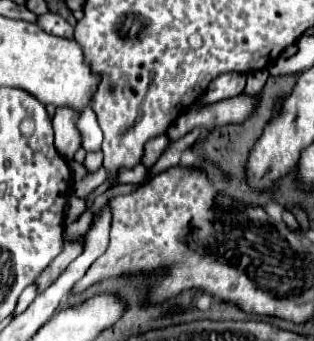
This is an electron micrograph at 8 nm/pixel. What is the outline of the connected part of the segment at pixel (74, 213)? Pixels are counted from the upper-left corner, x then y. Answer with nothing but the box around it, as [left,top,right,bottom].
[66,195,86,223]

